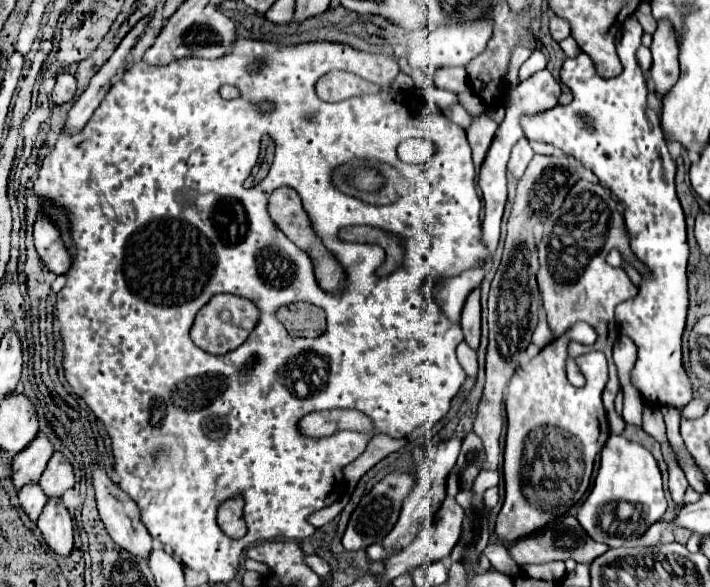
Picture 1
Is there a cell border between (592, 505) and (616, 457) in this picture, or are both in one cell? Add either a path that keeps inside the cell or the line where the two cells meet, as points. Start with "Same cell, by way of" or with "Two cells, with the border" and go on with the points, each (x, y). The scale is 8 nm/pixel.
Same cell, by way of (605, 480)

